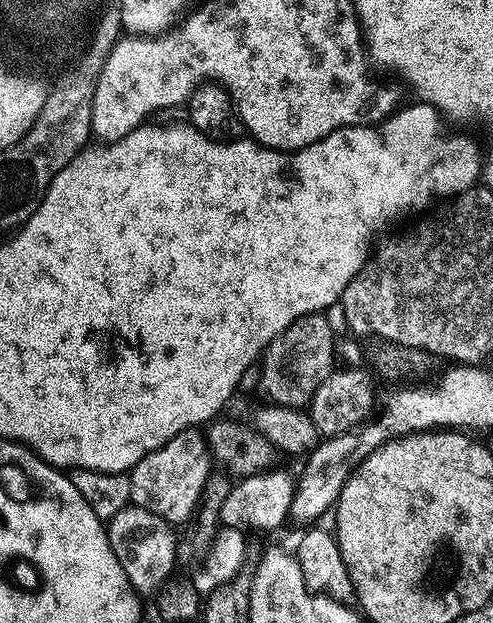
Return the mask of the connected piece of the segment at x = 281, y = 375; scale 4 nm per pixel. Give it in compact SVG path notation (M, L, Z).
M321 313L299 317L266 347L260 360L261 387L274 404L304 408L313 400L315 389L335 370L335 334L325 317Z

